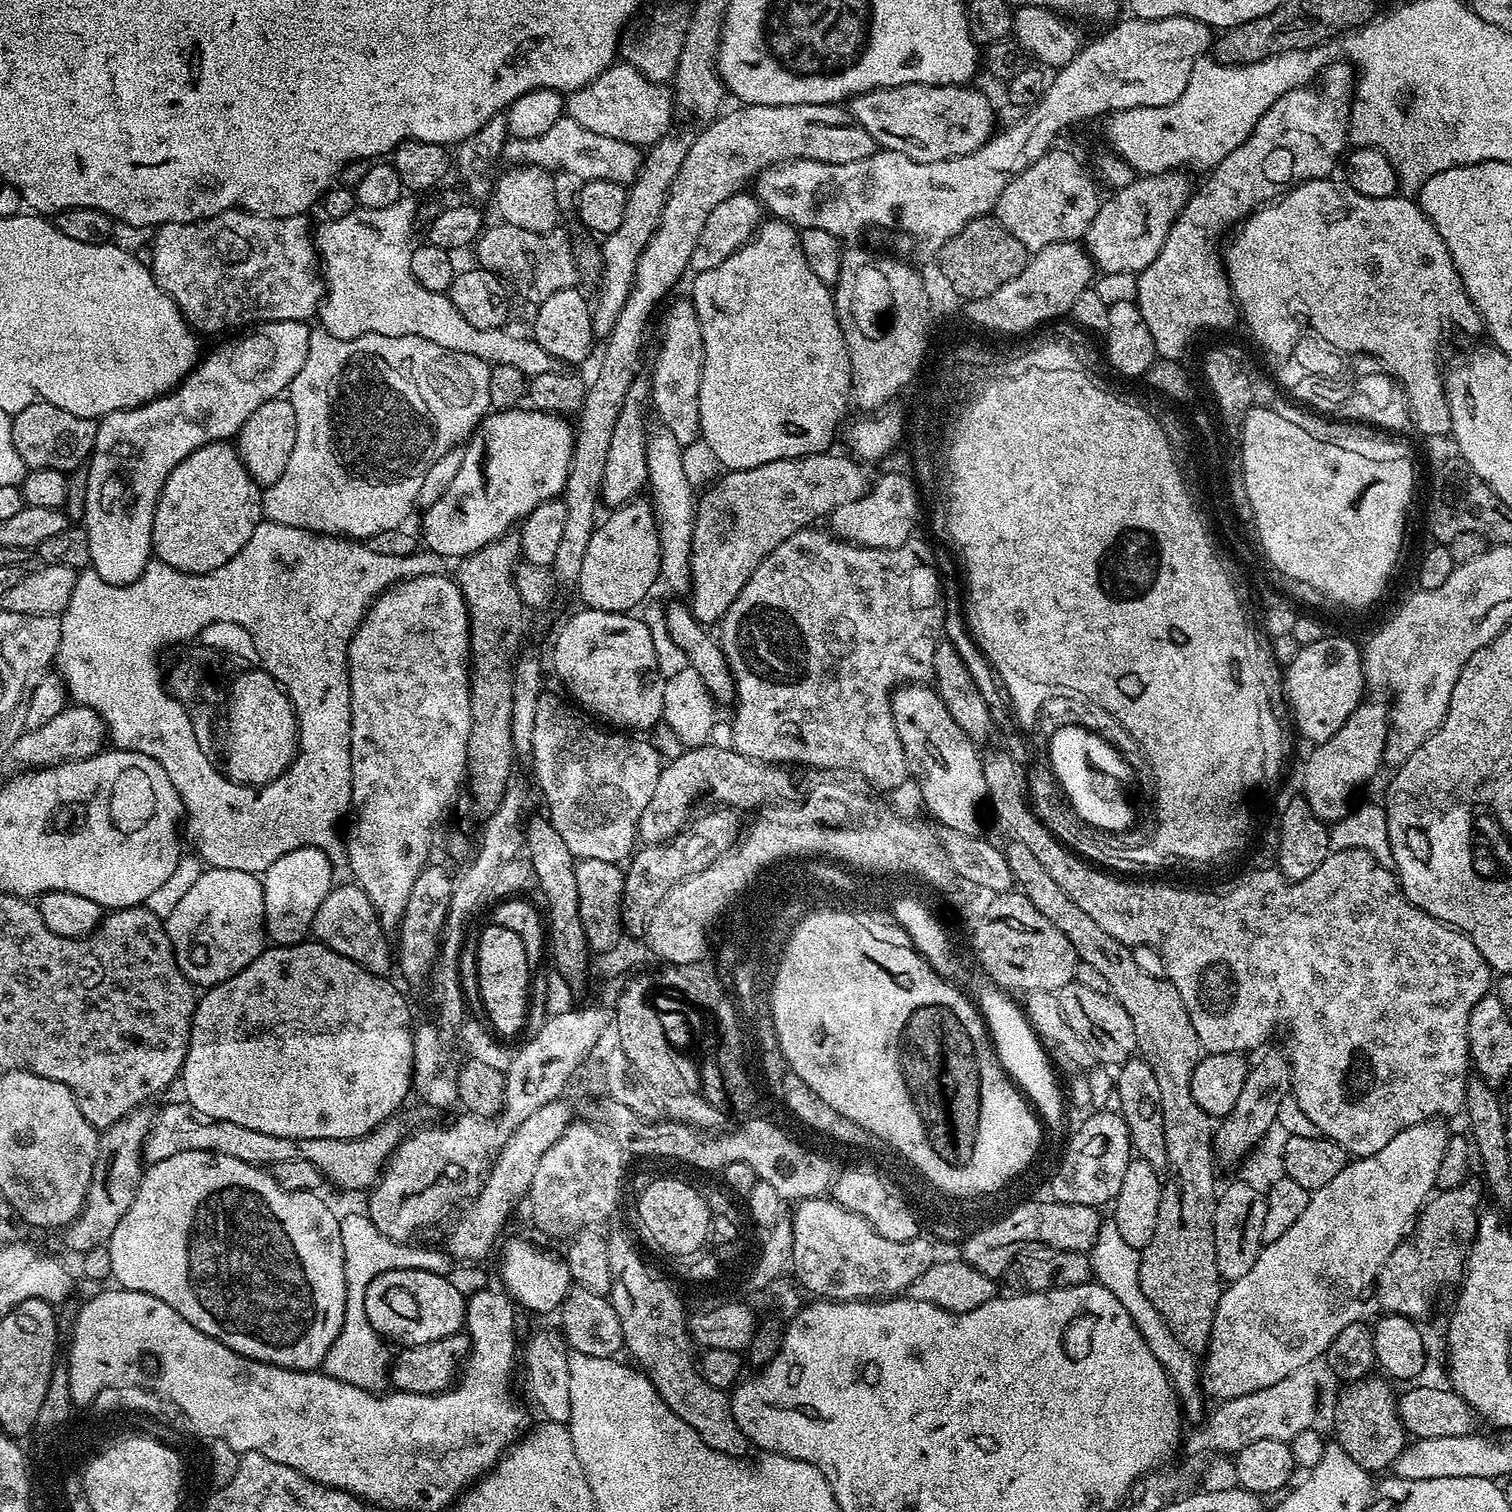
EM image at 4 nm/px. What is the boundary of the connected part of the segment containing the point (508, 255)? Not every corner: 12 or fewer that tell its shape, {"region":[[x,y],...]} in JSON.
{"region":[[496,222],[474,245],[479,267],[532,306],[578,284],[562,230]]}

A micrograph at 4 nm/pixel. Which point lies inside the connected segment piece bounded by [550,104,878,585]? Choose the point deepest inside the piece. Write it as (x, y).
(731, 149)

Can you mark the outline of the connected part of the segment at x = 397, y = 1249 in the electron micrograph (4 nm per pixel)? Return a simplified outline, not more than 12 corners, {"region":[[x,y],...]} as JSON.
{"region":[[363,1211],[343,1213],[346,1314],[324,1364],[379,1393],[389,1345],[366,1318],[378,1274],[449,1276],[447,1251],[386,1238]]}

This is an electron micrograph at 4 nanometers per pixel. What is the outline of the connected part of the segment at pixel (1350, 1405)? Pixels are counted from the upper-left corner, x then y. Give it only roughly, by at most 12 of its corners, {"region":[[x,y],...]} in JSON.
{"region":[[1376,1374],[1345,1383],[1335,1443],[1373,1474],[1406,1446],[1398,1396]]}

